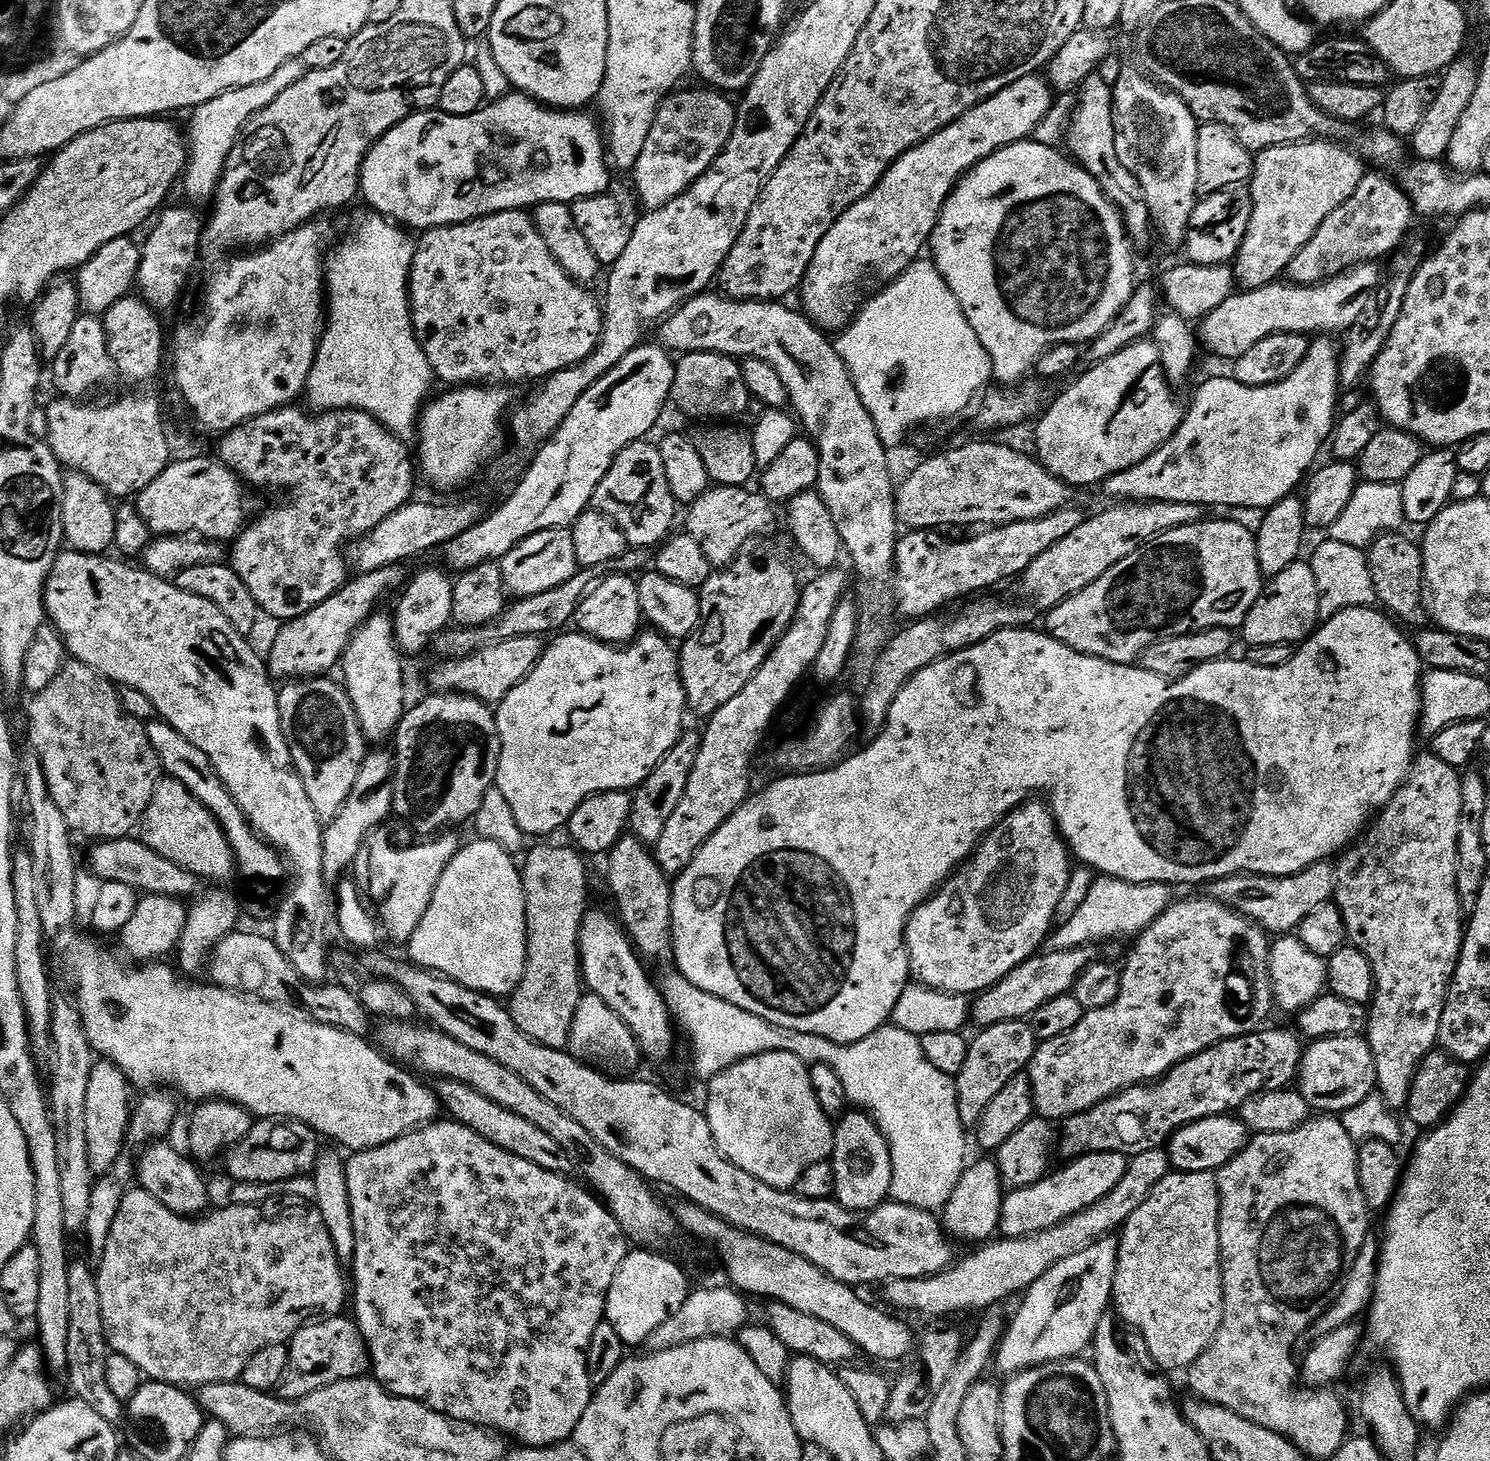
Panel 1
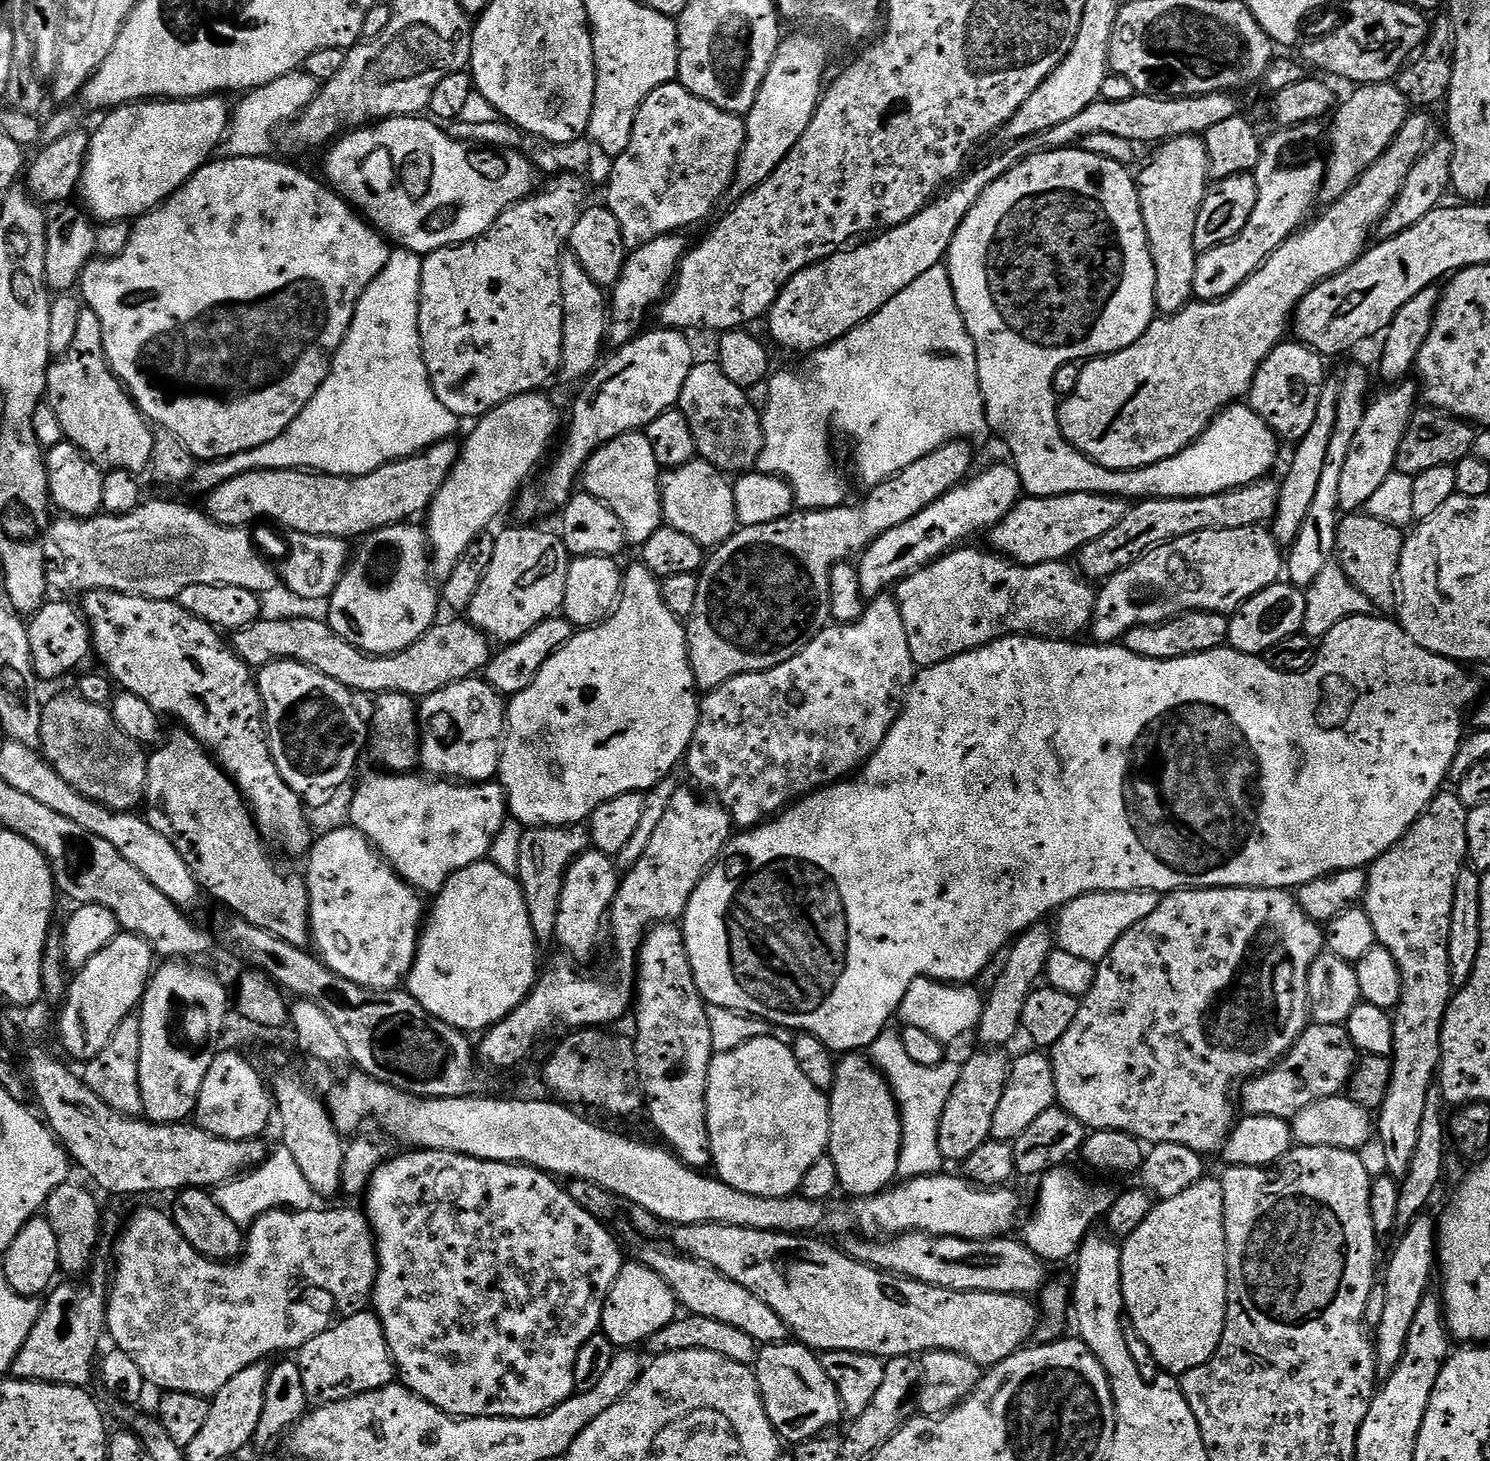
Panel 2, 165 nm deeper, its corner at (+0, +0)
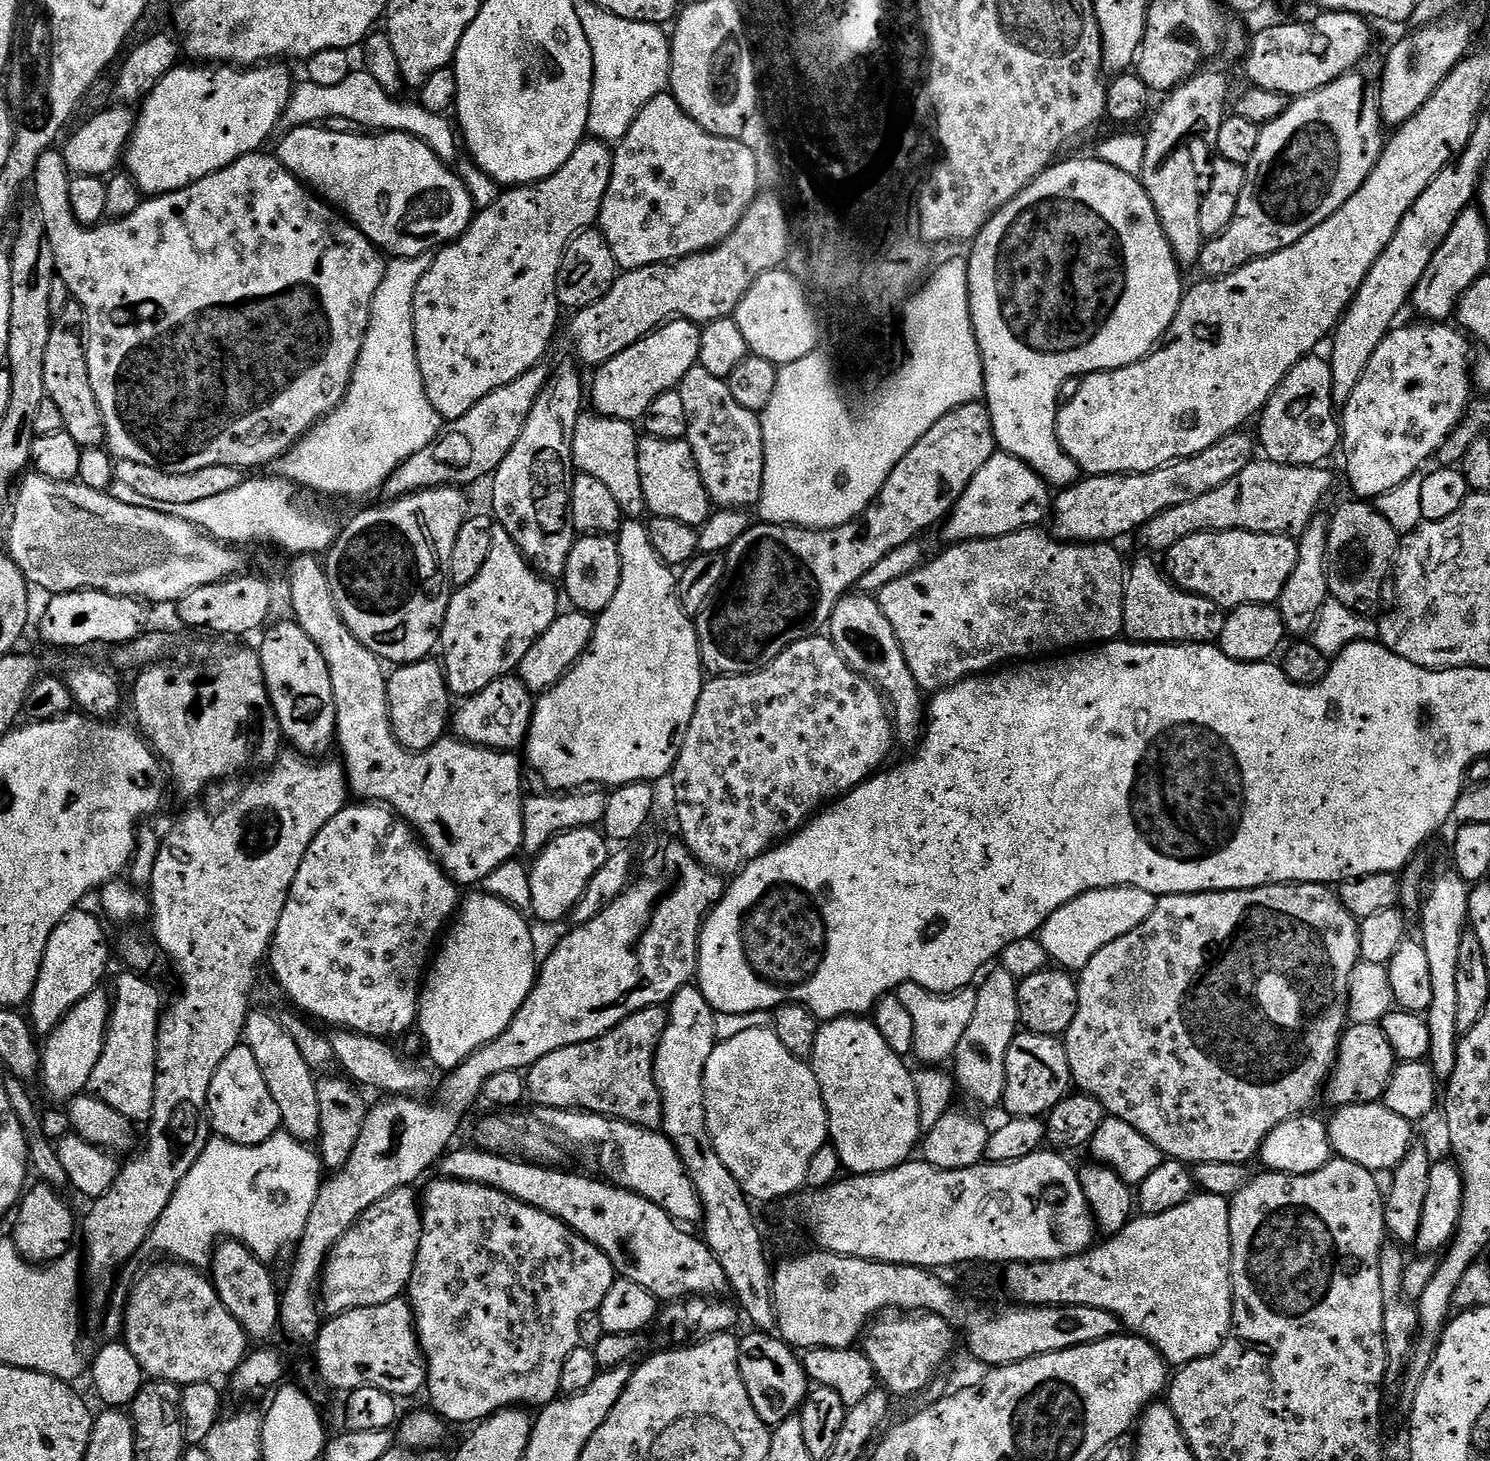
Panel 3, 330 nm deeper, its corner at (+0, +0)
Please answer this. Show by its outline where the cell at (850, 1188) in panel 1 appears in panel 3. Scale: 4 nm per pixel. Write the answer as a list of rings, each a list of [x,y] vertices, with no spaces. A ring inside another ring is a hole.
[[[842,1016],[838,1020],[821,1023],[818,1042],[814,1044],[814,1054],[810,1061],[812,1073],[818,1078],[822,1090],[822,1102],[828,1115],[830,1142],[838,1150],[844,1172],[854,1176],[873,1176],[879,1172],[889,1172],[909,1163],[922,1140],[920,1107],[916,1093],[916,1077],[913,1069],[908,1069],[905,1057],[894,1054],[886,1046],[882,1034],[874,1027],[871,1019]]]

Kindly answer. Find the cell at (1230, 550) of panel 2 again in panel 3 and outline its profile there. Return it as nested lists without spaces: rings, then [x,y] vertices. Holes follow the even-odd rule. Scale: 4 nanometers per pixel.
[[[1199,532],[1182,538],[1166,553],[1166,572],[1186,592],[1231,610],[1247,604],[1275,605],[1298,562],[1298,543],[1290,536],[1261,532]]]

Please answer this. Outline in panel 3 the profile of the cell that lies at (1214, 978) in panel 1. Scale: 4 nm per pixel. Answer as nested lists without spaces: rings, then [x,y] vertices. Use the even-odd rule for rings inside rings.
[[[1268,884],[1264,888],[1247,888],[1237,892],[1183,892],[1177,896],[1159,897],[1156,909],[1150,914],[1150,918],[1146,918],[1146,922],[1142,922],[1142,926],[1138,926],[1134,930],[1130,930],[1130,934],[1110,942],[1110,946],[1102,946],[1102,950],[1098,950],[1098,954],[1094,954],[1094,958],[1090,958],[1087,966],[1079,969],[1078,1014],[1074,1014],[1074,1022],[1070,1022],[1068,1031],[1063,1037],[1066,1058],[1070,1058],[1072,1083],[1083,1095],[1098,1098],[1098,1102],[1102,1102],[1107,1115],[1122,1118],[1122,1122],[1130,1122],[1130,1126],[1134,1126],[1134,1130],[1138,1130],[1138,1134],[1146,1134],[1146,1138],[1150,1138],[1150,1142],[1154,1142],[1154,1146],[1158,1146],[1158,1150],[1164,1153],[1165,1157],[1179,1160],[1185,1166],[1195,1166],[1202,1162],[1248,1164],[1259,1157],[1260,1147],[1266,1134],[1270,1134],[1270,1130],[1274,1130],[1274,1126],[1307,1113],[1311,1109],[1308,1107],[1316,1100],[1316,1091],[1319,1088],[1323,1089],[1333,1075],[1336,1067],[1336,1053],[1340,1050],[1340,1037],[1343,1036],[1344,1029],[1350,1020],[1348,988],[1352,985],[1352,975],[1361,960],[1360,925],[1356,917],[1346,910],[1346,906],[1342,906],[1339,895],[1327,884]]]

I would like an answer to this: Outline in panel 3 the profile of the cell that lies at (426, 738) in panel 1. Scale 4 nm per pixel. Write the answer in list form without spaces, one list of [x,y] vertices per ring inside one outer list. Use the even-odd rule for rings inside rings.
[[[513,674],[498,678],[490,682],[486,690],[467,697],[461,704],[464,705],[461,708],[459,705],[455,709],[450,720],[451,727],[454,732],[456,728],[455,735],[459,739],[493,750],[516,750],[519,749],[519,744],[521,747],[527,741],[528,727],[532,721],[534,696],[520,681],[519,675]]]

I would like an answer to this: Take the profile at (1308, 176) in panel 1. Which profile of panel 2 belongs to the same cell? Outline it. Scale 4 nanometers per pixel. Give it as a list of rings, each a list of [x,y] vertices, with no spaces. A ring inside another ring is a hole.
[[[1395,83],[1361,84],[1351,89],[1352,97],[1341,103],[1331,117],[1332,128],[1326,132],[1326,167],[1319,199],[1325,205],[1340,200],[1356,185],[1356,180],[1399,136],[1410,115],[1410,105]]]

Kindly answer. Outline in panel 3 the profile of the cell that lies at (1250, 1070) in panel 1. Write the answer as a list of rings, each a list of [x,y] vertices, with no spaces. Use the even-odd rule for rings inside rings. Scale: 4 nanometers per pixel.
[[[1352,1024],[1345,1027],[1340,1037],[1340,1050],[1336,1053],[1334,1075],[1326,1088],[1332,1091],[1337,1105],[1374,1104],[1383,1101],[1384,1091],[1390,1086],[1398,1061],[1390,1038],[1386,1038],[1380,1024]]]

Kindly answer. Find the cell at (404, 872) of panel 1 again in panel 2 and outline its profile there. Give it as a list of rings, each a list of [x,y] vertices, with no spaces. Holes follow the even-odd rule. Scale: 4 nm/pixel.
[[[375,771],[357,786],[352,805],[348,808],[347,823],[357,828],[412,888],[424,894],[435,894],[458,870],[480,860],[488,860],[492,837],[499,834],[504,821],[510,816],[508,796],[499,782],[470,784],[429,778],[424,774],[416,776]]]

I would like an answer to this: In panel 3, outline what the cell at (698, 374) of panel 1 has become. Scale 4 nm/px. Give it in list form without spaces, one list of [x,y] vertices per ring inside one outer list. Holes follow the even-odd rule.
[[[695,367],[682,378],[678,386],[682,394],[682,402],[686,405],[688,415],[688,444],[692,447],[694,458],[698,462],[698,470],[702,474],[702,482],[710,494],[713,505],[717,509],[738,508],[748,510],[759,505],[762,486],[764,485],[764,431],[760,425],[761,417],[755,412],[740,406],[734,394],[730,394],[727,380],[714,378],[710,370]]]

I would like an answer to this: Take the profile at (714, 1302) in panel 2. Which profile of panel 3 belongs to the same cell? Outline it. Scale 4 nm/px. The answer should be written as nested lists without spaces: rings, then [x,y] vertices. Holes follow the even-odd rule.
[[[479,1146],[458,1148],[445,1152],[440,1158],[438,1172],[443,1179],[490,1186],[558,1218],[566,1227],[598,1246],[598,1250],[610,1258],[617,1277],[638,1282],[638,1286],[650,1290],[657,1301],[720,1298],[723,1292],[729,1291],[726,1270],[718,1266],[718,1258],[714,1258],[703,1239],[699,1235],[691,1236],[687,1227],[673,1220],[654,1202],[603,1179],[591,1180],[576,1172],[559,1172],[561,1169],[556,1166],[525,1162]]]

